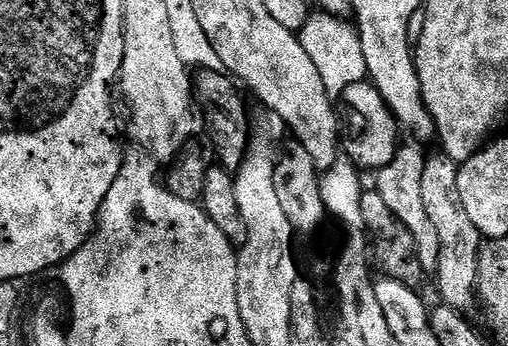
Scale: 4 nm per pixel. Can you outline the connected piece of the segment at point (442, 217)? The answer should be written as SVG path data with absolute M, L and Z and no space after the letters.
M444 153L430 154L423 165L423 206L427 208L427 217L439 233L439 265L435 272L440 302L456 311L469 313L479 303L477 294L477 274L479 273L479 252L483 236L475 229L463 201L459 197L457 182L462 172L459 164Z

